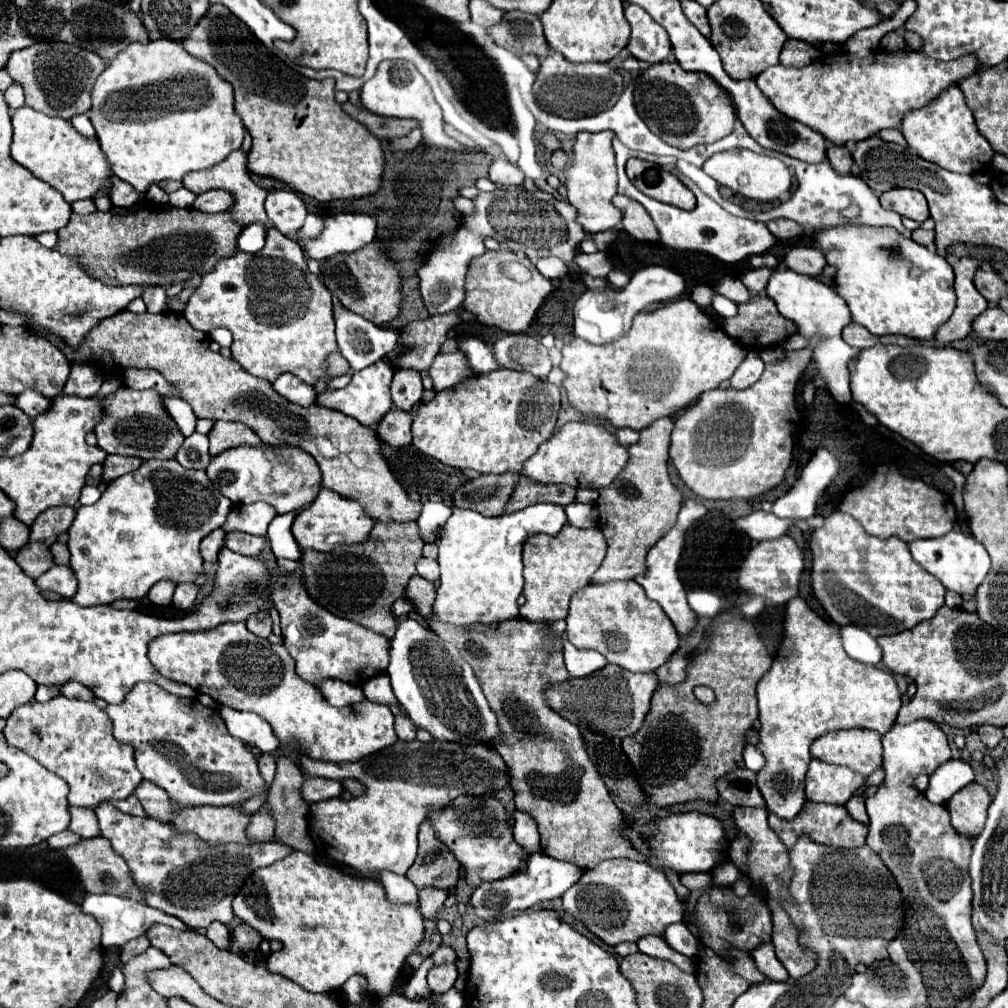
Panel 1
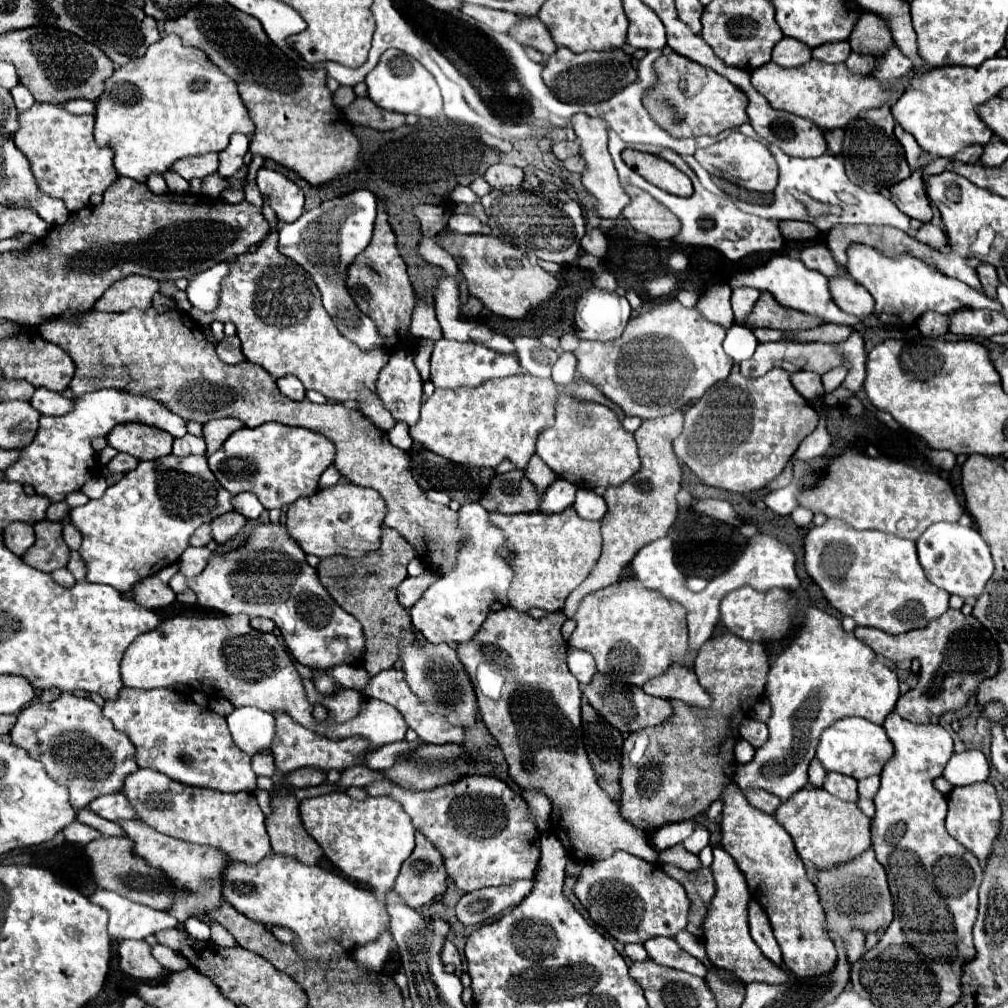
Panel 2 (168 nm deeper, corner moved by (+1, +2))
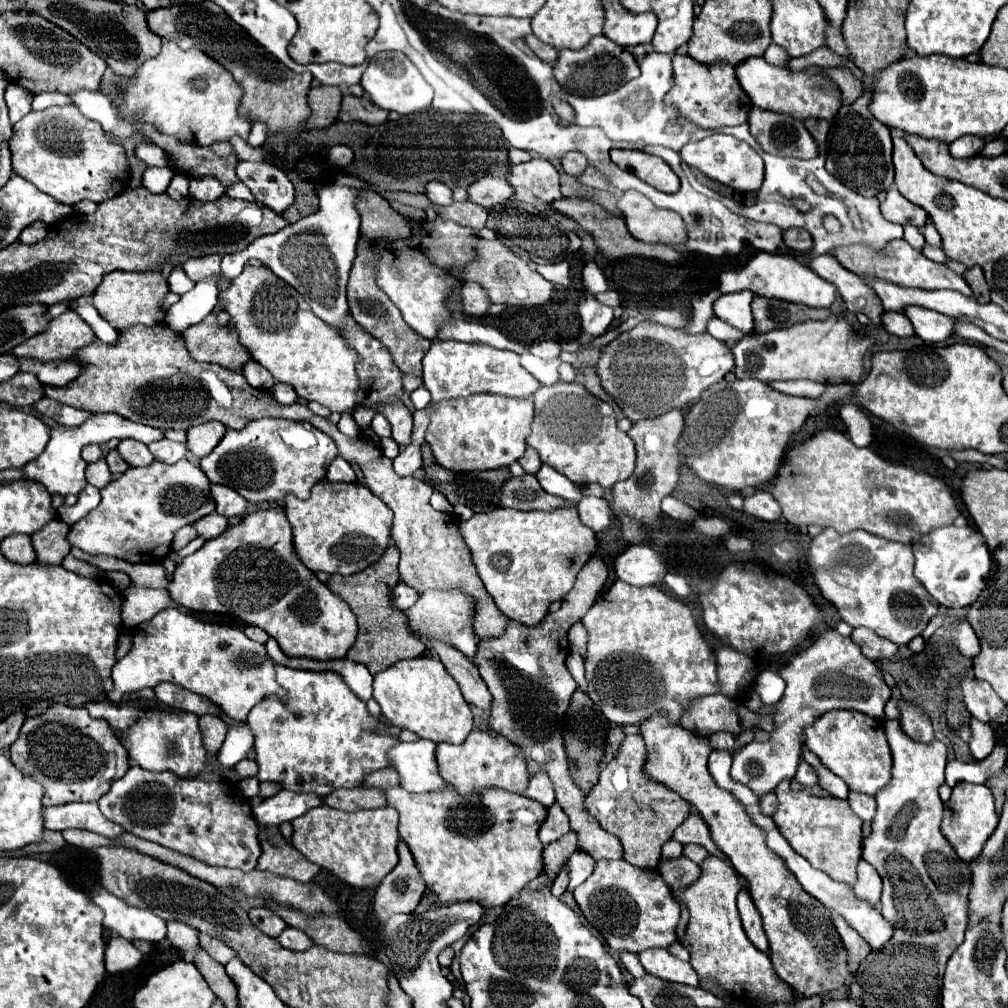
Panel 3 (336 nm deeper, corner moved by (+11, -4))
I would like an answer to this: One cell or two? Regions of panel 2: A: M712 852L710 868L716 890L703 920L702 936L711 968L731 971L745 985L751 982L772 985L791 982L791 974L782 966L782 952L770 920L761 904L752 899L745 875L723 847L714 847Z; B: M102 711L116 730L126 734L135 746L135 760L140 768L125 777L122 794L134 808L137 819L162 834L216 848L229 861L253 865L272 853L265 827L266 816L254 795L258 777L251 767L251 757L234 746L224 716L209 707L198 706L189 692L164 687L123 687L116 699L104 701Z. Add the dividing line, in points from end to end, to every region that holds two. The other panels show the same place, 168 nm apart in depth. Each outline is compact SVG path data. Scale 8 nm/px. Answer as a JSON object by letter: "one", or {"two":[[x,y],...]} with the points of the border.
{"A":{"two":[[752,899],[747,904],[747,922],[750,936],[767,958],[781,965]]},"B":{"two":[[140,767],[156,769],[188,785],[212,787],[229,792],[241,790],[253,792]]}}

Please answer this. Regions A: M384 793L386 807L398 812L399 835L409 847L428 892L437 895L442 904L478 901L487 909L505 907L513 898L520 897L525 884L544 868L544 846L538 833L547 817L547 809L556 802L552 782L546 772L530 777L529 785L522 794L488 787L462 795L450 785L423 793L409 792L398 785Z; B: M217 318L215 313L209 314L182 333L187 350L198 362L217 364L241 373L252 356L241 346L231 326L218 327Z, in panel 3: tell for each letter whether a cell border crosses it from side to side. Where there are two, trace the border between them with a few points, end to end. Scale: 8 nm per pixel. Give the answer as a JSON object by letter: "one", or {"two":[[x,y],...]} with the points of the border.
{"A":{"two":[[521,795],[531,797],[546,809]]},"B":"one"}

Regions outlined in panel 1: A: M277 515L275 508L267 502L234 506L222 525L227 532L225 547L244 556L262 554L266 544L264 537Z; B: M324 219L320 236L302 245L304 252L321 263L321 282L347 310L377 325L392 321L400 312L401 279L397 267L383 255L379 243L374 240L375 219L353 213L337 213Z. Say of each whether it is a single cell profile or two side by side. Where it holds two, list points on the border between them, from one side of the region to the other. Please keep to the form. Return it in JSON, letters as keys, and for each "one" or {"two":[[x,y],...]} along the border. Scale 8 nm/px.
{"A":{"two":[[227,532],[242,531],[263,537]]},"B":{"two":[[374,241],[372,240],[351,252],[336,253],[320,262]]}}

